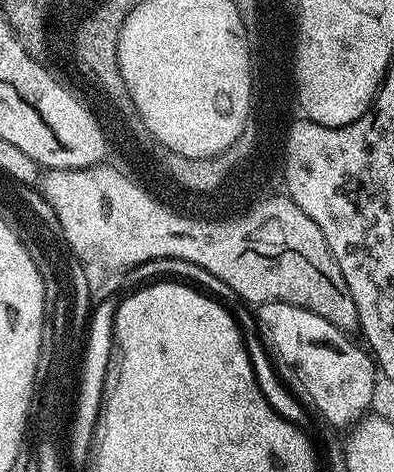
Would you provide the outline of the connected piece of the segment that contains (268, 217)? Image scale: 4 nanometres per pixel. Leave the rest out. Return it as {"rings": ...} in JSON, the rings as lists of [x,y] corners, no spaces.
{"rings":[[[103,169],[83,173],[53,170],[52,175],[48,174],[48,183],[42,186],[42,191],[50,206],[54,206],[55,215],[60,212],[88,212],[70,216],[68,220],[62,218],[64,235],[72,240],[69,247],[76,244],[72,253],[84,252],[84,256],[104,260],[104,264],[130,264],[133,268],[151,260],[182,258],[186,262],[194,262],[194,266],[202,266],[202,270],[210,270],[214,278],[222,278],[222,282],[230,285],[241,301],[249,300],[253,306],[270,302],[293,304],[318,314],[318,318],[334,322],[334,326],[346,333],[351,333],[359,325],[358,306],[354,306],[354,298],[350,298],[350,286],[346,286],[346,278],[342,278],[342,270],[338,270],[338,262],[322,230],[318,230],[313,220],[287,195],[272,196],[269,200],[257,199],[251,205],[252,215],[231,224],[198,225],[168,216],[164,208],[156,208],[156,204],[148,200],[144,190],[138,190],[118,172]]]}

